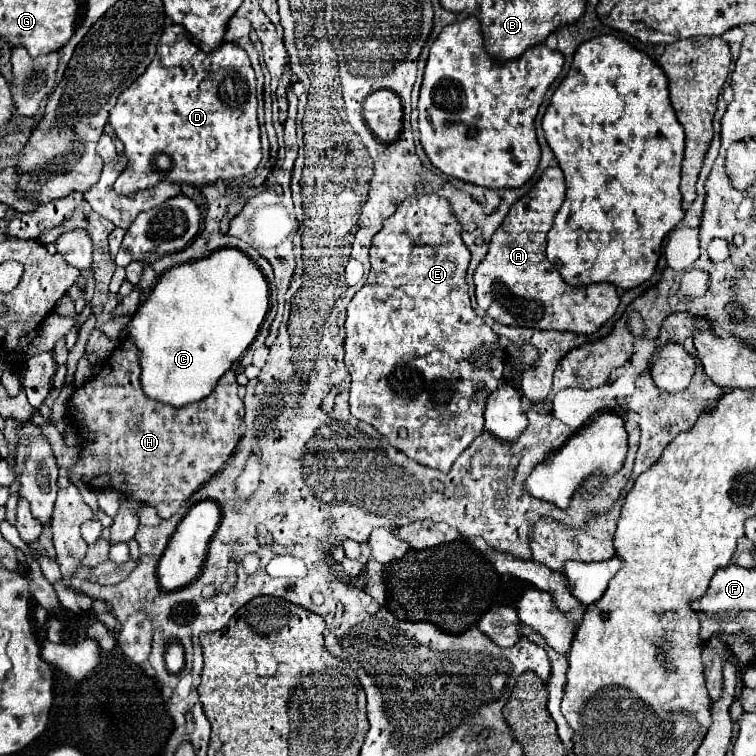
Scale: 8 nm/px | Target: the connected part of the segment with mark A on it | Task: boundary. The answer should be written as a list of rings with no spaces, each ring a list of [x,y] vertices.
[[[558,166],[546,168],[534,188],[510,206],[510,212],[490,240],[486,258],[474,272],[476,302],[500,324],[594,334],[614,316],[620,304],[612,284],[570,288],[554,268],[550,270],[550,262],[546,260],[546,234],[564,202],[564,192],[566,182],[562,170]]]

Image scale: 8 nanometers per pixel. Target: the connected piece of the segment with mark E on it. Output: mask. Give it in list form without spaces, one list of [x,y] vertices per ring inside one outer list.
[[[418,194],[418,196],[408,196],[388,218],[382,226],[382,230],[374,236],[372,248],[370,248],[370,274],[366,278],[366,284],[354,294],[354,298],[348,304],[348,318],[346,318],[346,338],[344,338],[344,362],[346,368],[352,376],[352,388],[350,388],[350,412],[352,416],[372,424],[382,436],[388,438],[388,442],[404,452],[406,456],[414,458],[420,464],[426,464],[430,468],[438,468],[442,472],[448,472],[454,460],[466,450],[466,446],[484,430],[484,398],[496,390],[496,386],[502,380],[502,348],[498,344],[498,336],[492,332],[490,326],[484,324],[484,320],[472,310],[470,298],[468,298],[468,286],[466,286],[466,268],[468,268],[468,248],[462,242],[462,230],[460,224],[450,214],[448,204],[444,198],[436,194]]]

